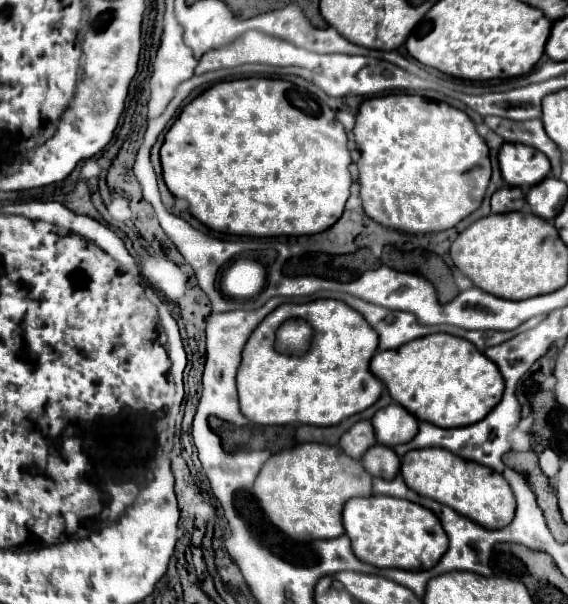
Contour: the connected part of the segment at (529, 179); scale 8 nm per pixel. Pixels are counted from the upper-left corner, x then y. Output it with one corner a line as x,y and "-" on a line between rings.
504,143
498,161
502,179
512,187
532,187
550,173
550,161
546,155
528,145

